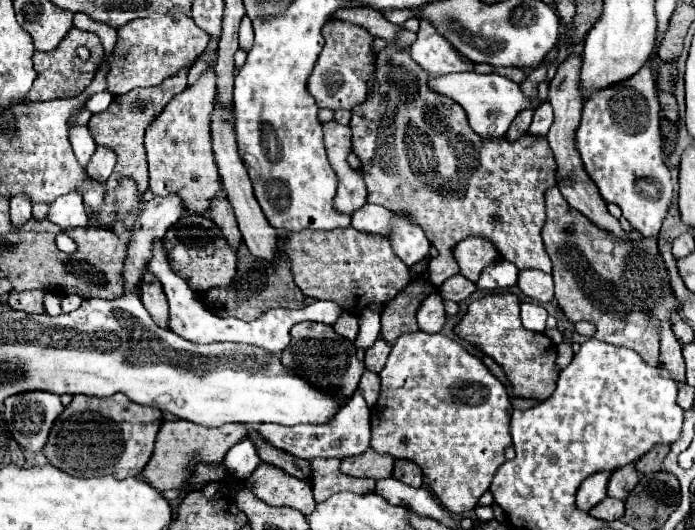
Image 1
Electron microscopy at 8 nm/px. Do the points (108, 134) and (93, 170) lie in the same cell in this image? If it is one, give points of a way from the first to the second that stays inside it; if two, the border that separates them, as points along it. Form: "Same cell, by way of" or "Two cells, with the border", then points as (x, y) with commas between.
Two cells, with the border (97, 147), (110, 149), (115, 154), (116, 157), (116, 163), (113, 174), (106, 180), (106, 182), (103, 183)

